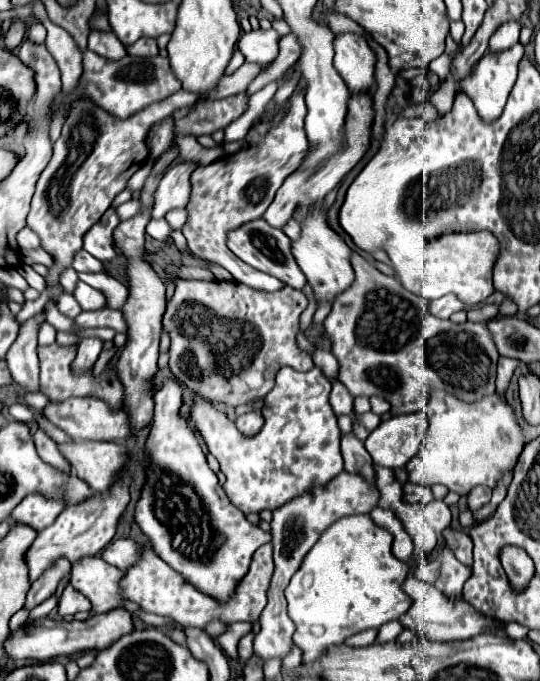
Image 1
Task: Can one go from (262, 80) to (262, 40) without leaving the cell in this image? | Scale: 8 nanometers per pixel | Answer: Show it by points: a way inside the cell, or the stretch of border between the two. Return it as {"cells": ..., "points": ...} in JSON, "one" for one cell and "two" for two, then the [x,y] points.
{"cells":"two","points":[[265,67],[268,66],[268,64],[271,63],[271,61],[274,61],[277,58],[277,55],[279,54],[280,40],[282,37]]}

